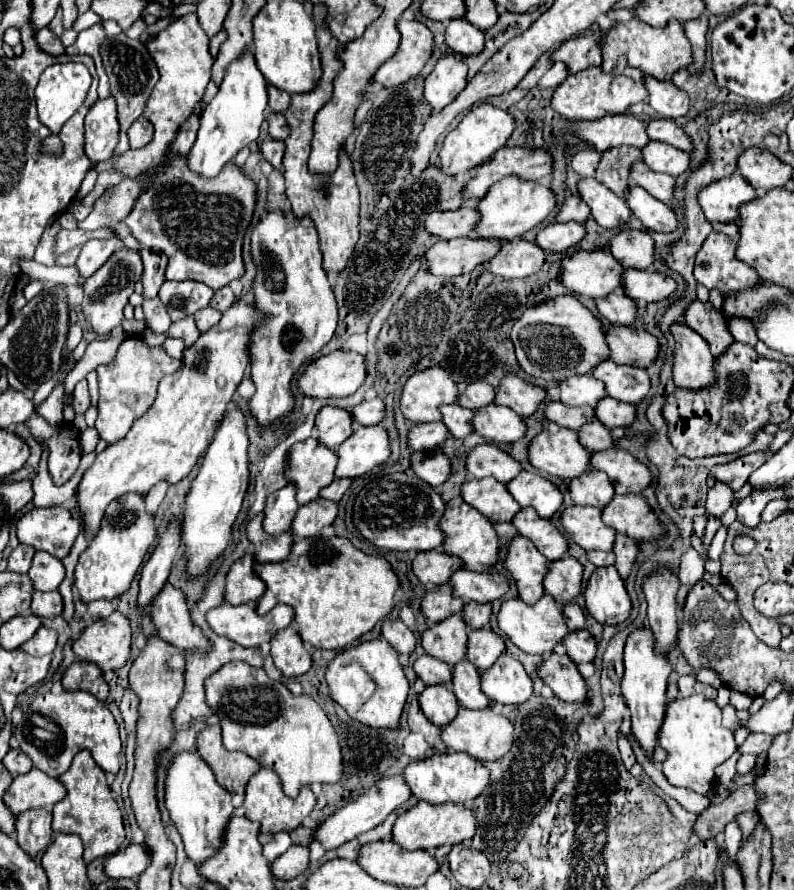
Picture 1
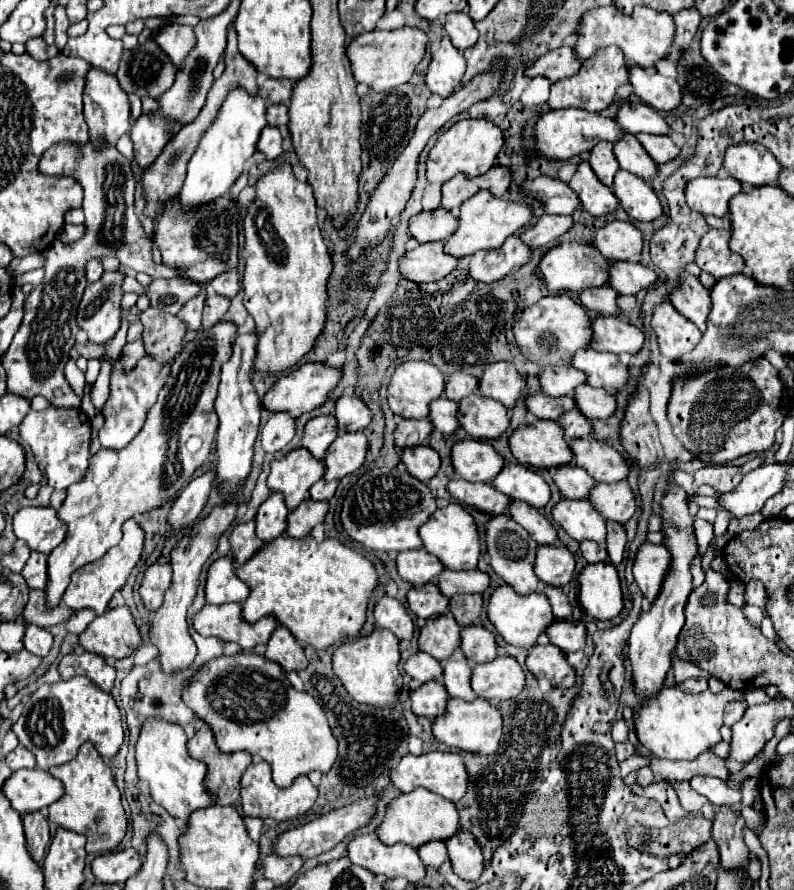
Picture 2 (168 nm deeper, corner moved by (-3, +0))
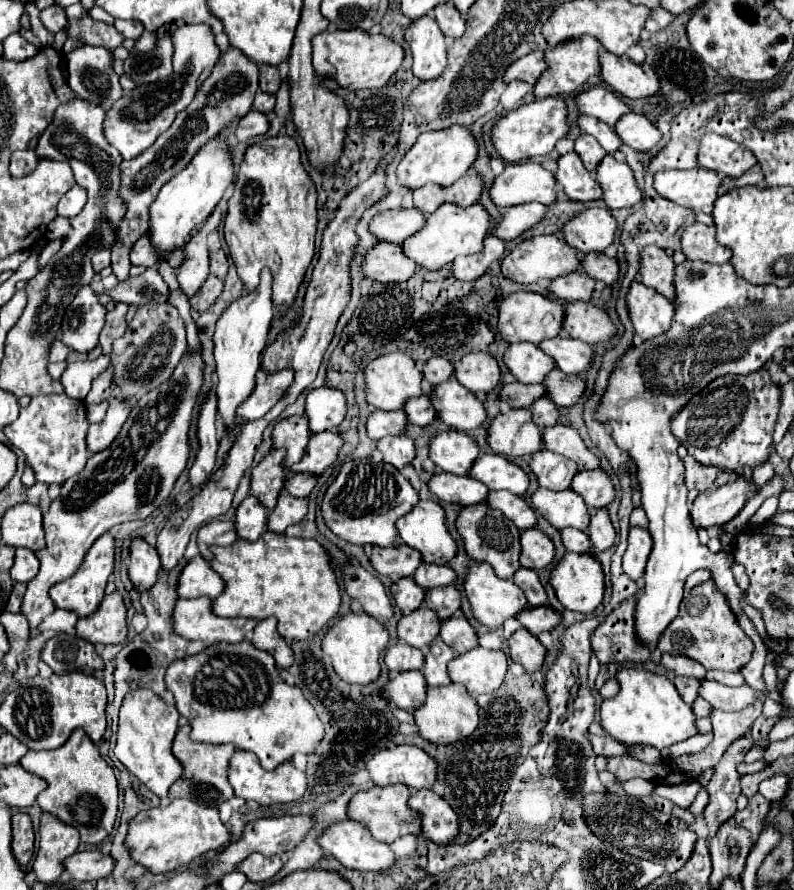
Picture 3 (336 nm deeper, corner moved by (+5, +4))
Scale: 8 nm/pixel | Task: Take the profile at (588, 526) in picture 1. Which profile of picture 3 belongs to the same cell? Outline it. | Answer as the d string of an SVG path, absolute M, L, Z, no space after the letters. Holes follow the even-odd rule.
M539 488L533 494L531 502L533 502L535 510L545 520L549 520L549 524L553 524L557 530L577 528L577 530L585 532L589 526L587 506L585 506L583 498L571 488L561 490L561 492Z

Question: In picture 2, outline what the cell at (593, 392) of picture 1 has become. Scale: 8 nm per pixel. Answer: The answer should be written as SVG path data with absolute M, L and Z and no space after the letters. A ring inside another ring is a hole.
M545 366L539 370L541 390L549 396L573 396L573 390L585 382L585 374L573 366Z

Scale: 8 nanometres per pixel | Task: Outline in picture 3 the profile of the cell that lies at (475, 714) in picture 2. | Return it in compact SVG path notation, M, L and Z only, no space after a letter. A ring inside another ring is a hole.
M457 684L429 688L425 704L413 716L415 716L415 724L419 728L419 734L433 744L451 744L461 738L469 738L479 726L477 702L467 694L467 690L463 686L457 686Z

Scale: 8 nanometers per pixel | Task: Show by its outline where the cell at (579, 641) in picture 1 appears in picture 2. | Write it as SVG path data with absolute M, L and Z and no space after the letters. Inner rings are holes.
M555 620L549 630L545 630L551 644L561 648L563 652L583 650L585 646L585 626L575 620Z

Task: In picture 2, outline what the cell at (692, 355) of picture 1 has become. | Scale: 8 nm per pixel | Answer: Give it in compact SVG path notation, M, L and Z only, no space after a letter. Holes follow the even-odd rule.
M663 302L653 308L651 328L657 334L661 354L671 360L685 352L691 352L701 340L697 326L681 316L671 302Z

